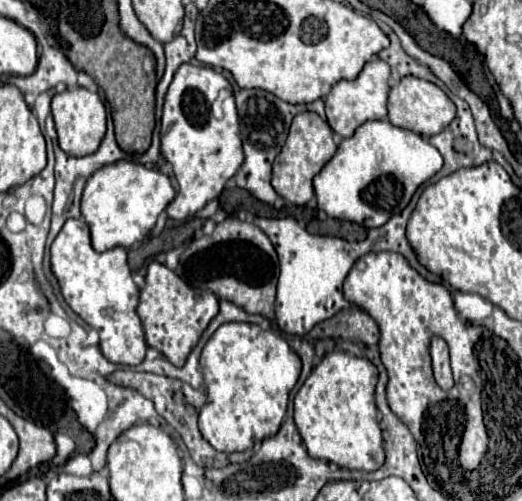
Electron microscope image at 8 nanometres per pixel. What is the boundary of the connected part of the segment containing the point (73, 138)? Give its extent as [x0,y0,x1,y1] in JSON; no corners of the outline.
[51,88,105,156]

